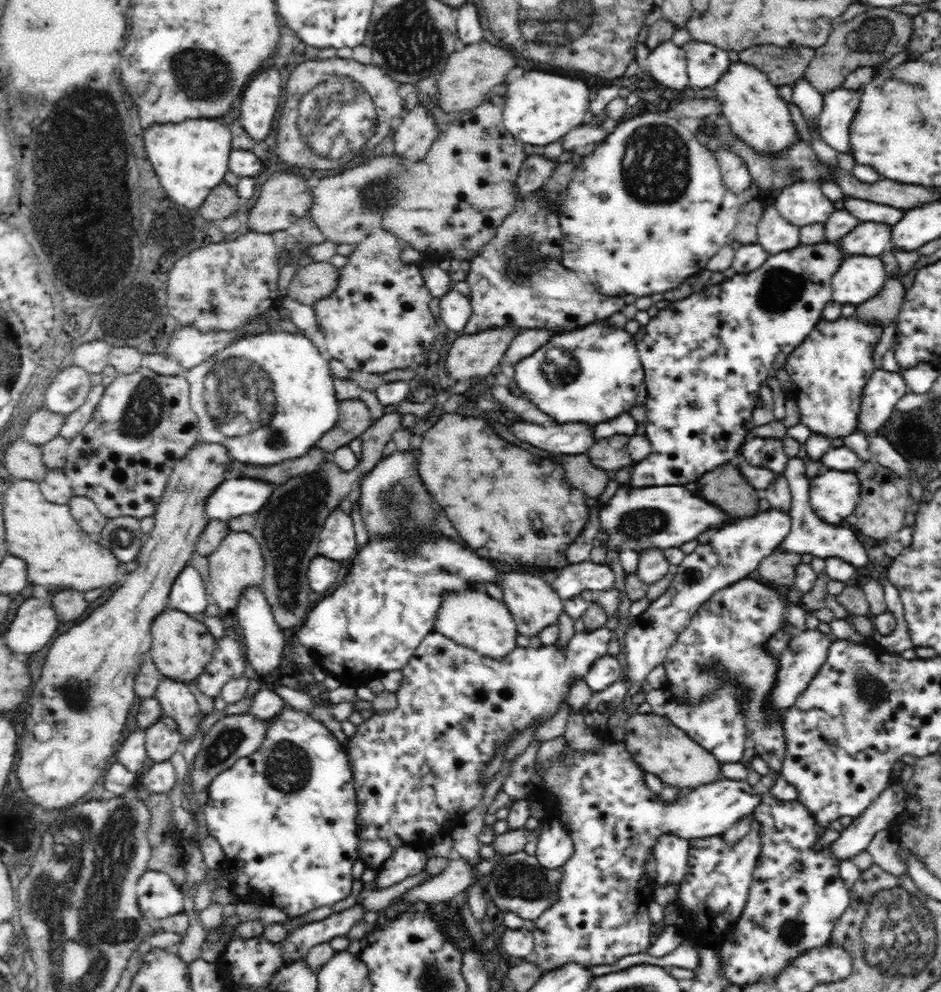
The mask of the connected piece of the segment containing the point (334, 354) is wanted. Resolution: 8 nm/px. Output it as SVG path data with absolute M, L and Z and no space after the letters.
M372 230L355 245L355 251L348 256L348 264L339 269L339 283L332 294L314 305L317 323L322 327L325 339L326 357L340 360L349 371L383 374L395 369L408 369L414 356L426 354L435 342L439 327L429 310L433 296L424 284L422 268L404 265L400 261L400 250L405 247L391 232Z

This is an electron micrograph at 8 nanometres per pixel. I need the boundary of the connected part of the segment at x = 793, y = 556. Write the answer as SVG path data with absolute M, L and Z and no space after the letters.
M776 550L774 554L767 556L758 565L755 577L770 585L794 587L794 576L796 567L802 563L802 554L797 552L782 552Z

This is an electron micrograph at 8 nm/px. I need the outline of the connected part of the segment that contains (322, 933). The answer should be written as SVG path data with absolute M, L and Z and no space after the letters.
M357 901L356 904L332 913L322 921L307 923L296 928L281 942L286 966L292 962L304 960L312 946L331 941L335 936L347 935L356 924L364 920L366 911L368 910L363 904Z

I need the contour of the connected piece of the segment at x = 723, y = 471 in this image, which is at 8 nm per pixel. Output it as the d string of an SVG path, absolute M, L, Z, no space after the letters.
M737 461L720 464L720 467L704 472L695 483L699 496L738 519L754 514L758 510L758 502L762 500L761 493L744 478Z

